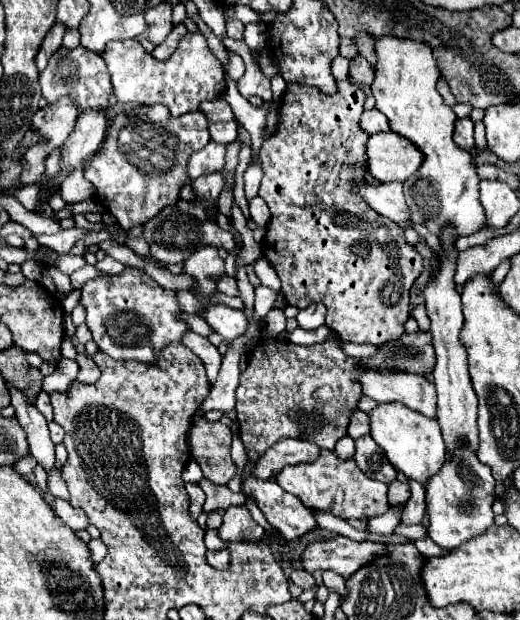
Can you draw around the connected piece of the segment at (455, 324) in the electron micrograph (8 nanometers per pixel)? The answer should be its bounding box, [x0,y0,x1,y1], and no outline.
[424,227,478,457]

